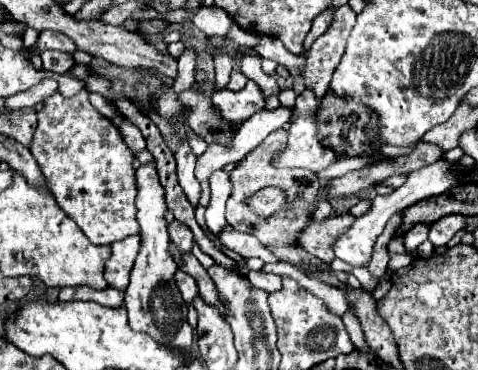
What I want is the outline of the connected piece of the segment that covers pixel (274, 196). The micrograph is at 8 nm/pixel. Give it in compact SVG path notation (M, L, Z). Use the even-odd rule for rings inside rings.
M264 188L260 192L256 192L252 198L248 198L248 204L252 206L252 210L256 210L256 214L260 216L272 216L276 210L284 208L284 194L276 188Z

